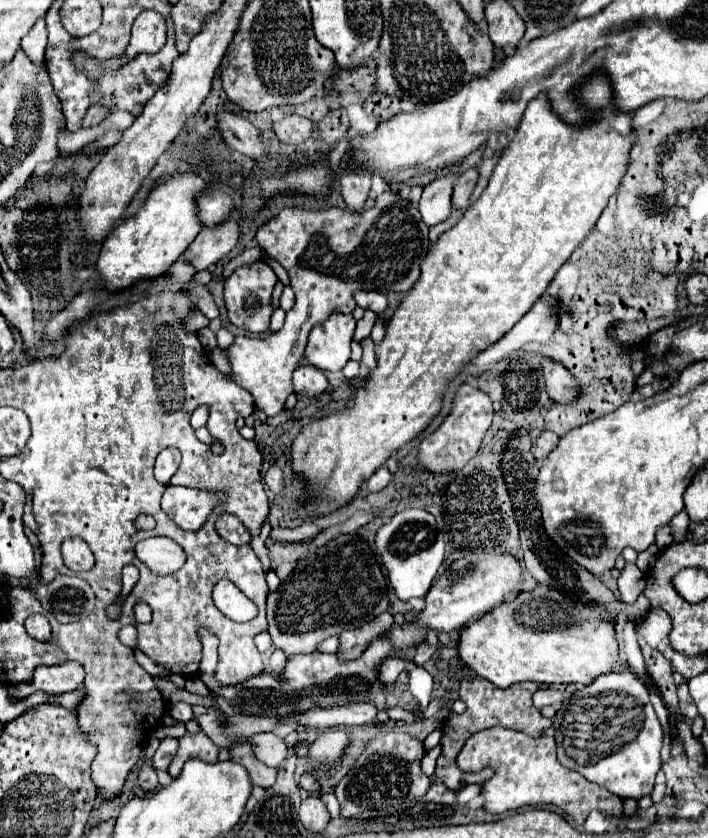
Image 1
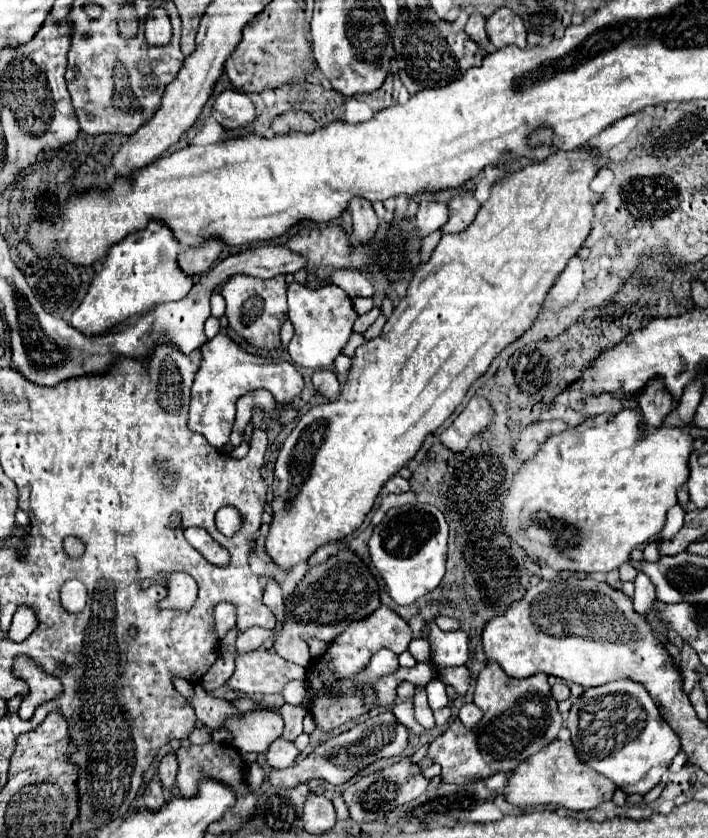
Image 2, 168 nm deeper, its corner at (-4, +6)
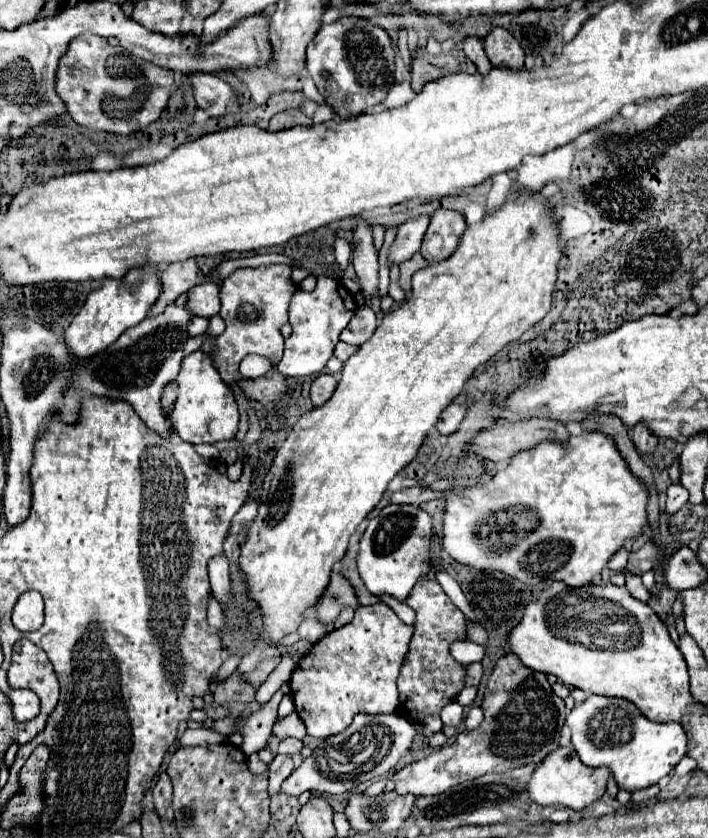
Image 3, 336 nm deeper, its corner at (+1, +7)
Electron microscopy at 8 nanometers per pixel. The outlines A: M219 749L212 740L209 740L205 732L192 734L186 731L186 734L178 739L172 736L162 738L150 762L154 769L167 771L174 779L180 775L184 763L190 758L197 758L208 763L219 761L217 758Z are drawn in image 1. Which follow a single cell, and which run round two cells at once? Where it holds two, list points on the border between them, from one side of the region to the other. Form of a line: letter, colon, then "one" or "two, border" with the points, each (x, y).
A: two, border (177, 739), (178, 747), (166, 768), (167, 770)

